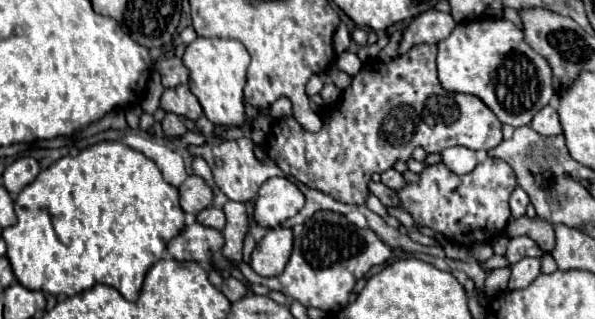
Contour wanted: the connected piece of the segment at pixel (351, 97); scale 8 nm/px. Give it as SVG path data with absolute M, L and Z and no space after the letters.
M419 45L413 47L409 53L395 57L389 63L383 63L381 59L369 61L363 65L363 69L353 75L351 85L343 91L339 107L327 111L323 119L323 127L319 133L305 131L295 117L281 117L273 123L273 131L267 135L263 149L267 157L287 175L297 179L299 183L307 185L309 189L317 189L325 195L331 195L333 199L349 205L365 205L369 193L369 181L373 173L381 173L391 169L397 161L409 161L415 147L423 147L427 153L441 153L447 147L463 145L467 149L493 149L503 141L501 135L501 123L493 115L493 111L473 95L465 93L449 93L445 91L437 79L435 71L429 67L435 67L437 47L435 45Z

